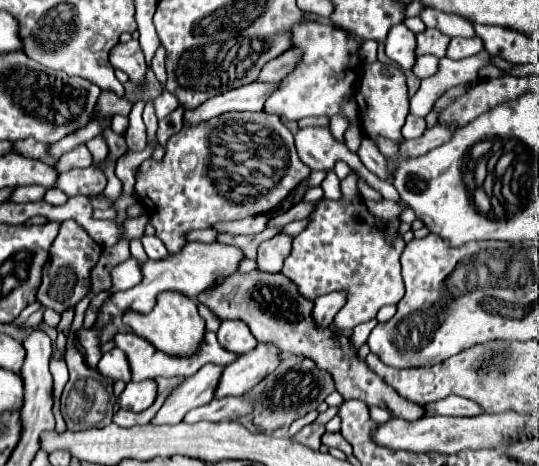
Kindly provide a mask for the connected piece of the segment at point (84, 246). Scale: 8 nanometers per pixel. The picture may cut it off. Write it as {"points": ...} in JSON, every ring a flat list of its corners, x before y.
{"points":[[72,219,62,221,58,237,54,239,54,243,48,251,48,261,42,269,42,283,38,287,36,299,44,307,52,307,58,313,62,313,70,305,76,305,90,289,90,279,88,279,90,269,96,265,100,253,102,253,102,247,96,245,96,241,92,241,92,237,88,235,88,231,82,225,78,225]]}

